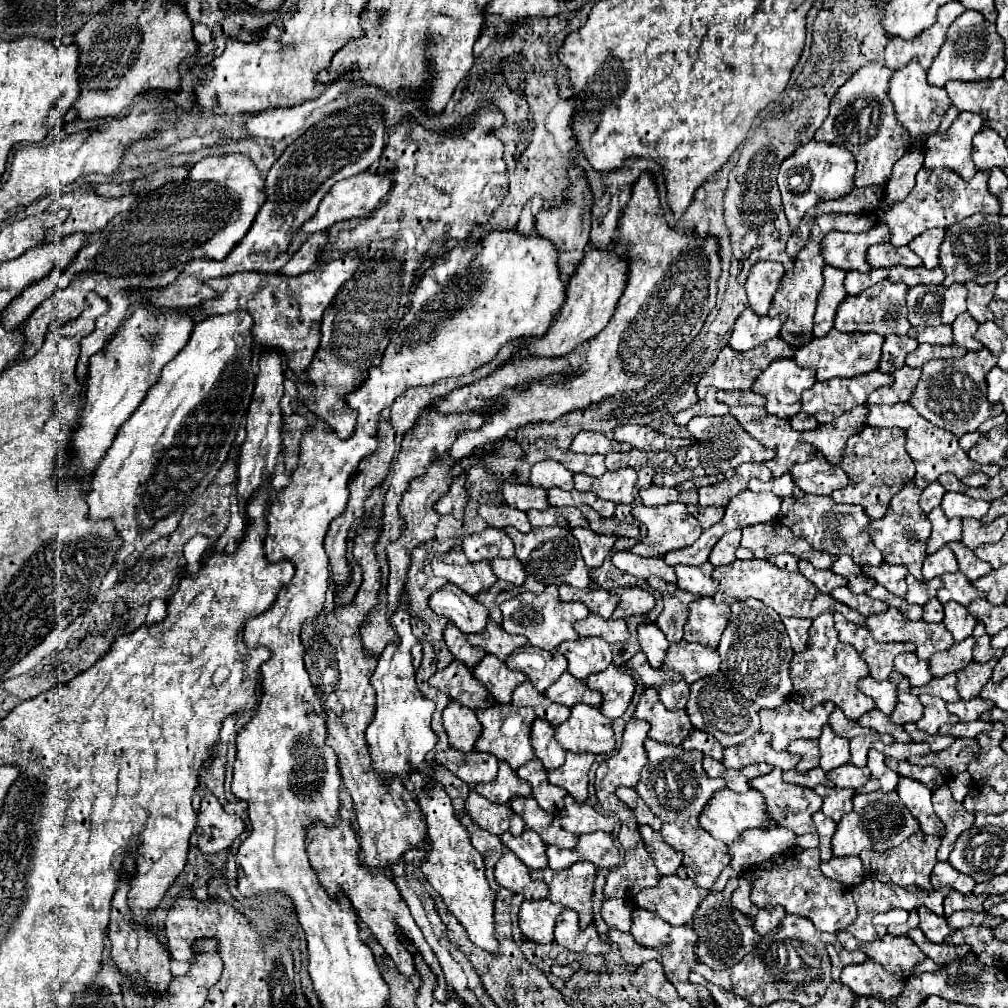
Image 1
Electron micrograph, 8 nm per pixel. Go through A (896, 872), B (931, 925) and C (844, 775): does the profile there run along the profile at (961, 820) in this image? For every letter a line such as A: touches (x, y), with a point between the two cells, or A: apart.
A: touches (937, 849)
B: apart
C: apart

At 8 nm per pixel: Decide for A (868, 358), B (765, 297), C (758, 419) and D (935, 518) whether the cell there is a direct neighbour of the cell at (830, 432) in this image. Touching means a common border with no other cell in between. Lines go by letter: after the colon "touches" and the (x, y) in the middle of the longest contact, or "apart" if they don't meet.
A: apart
B: apart
C: touches (808, 442)
D: apart

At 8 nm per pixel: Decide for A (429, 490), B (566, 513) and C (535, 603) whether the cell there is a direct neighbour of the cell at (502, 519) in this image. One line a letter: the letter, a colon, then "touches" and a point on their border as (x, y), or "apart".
A: apart
B: touches (529, 520)
C: apart

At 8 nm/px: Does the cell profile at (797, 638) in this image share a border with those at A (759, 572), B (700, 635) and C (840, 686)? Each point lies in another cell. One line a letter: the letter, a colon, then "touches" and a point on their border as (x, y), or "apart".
A: touches (797, 617)
B: apart
C: touches (807, 639)

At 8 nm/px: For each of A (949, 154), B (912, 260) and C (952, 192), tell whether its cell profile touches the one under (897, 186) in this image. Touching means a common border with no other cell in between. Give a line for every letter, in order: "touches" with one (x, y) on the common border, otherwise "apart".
A: touches (924, 156)
B: apart
C: touches (905, 197)

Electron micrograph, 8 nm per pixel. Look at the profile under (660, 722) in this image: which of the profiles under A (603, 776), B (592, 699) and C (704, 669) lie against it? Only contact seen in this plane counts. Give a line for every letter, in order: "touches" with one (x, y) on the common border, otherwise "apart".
A: touches (647, 722)
B: apart
C: apart

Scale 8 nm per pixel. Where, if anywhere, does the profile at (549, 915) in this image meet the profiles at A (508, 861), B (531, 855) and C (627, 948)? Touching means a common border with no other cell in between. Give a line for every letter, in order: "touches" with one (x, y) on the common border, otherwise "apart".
A: touches (535, 899)
B: apart
C: apart

